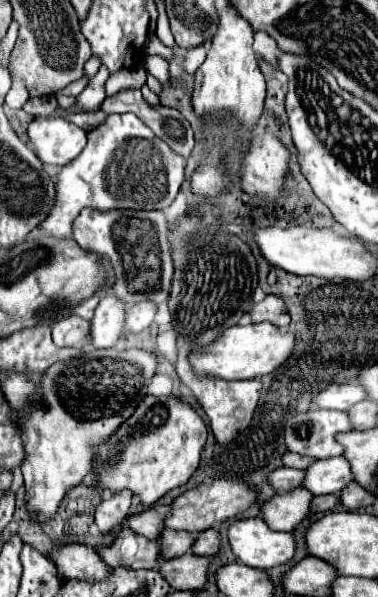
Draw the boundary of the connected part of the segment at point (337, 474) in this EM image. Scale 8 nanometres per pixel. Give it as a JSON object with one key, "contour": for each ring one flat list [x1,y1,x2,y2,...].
{"contour":[[331,457,313,461,305,469,305,481,301,481,301,487,311,491,313,495,327,495,327,493,339,493,349,481,353,481,349,463,345,457]]}

